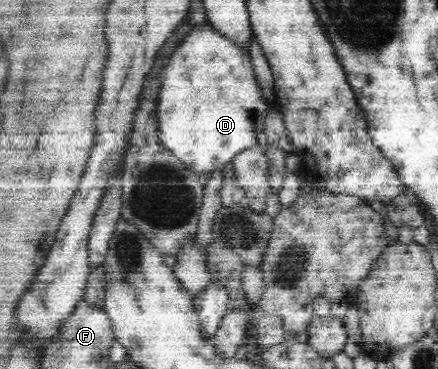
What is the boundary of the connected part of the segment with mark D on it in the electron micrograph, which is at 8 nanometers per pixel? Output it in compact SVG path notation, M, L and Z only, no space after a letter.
M208 21L203 25L190 25L186 37L168 52L163 68L162 89L159 91L158 120L162 122L162 144L194 173L222 169L236 153L253 147L258 134L264 131L270 105L258 85L248 46L220 33Z

